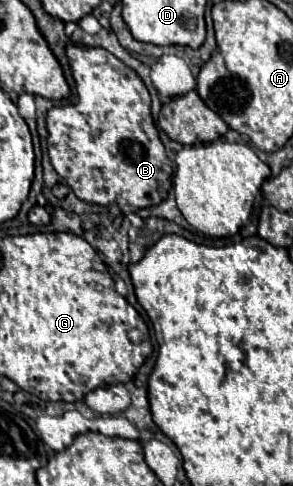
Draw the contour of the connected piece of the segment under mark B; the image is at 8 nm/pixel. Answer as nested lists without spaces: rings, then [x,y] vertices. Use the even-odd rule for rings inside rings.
[[[70,43],[66,47],[66,55],[70,59],[74,79],[76,79],[78,103],[54,107],[48,111],[48,117],[46,117],[48,155],[50,155],[52,167],[62,179],[66,179],[70,189],[74,189],[76,197],[86,203],[98,203],[98,205],[118,203],[124,215],[128,215],[128,207],[142,209],[142,207],[160,205],[172,189],[174,163],[168,159],[166,149],[154,127],[154,121],[150,115],[150,95],[146,85],[142,83],[142,79],[136,75],[134,69],[126,67],[106,49],[100,49],[100,47],[88,49],[88,47]]]

